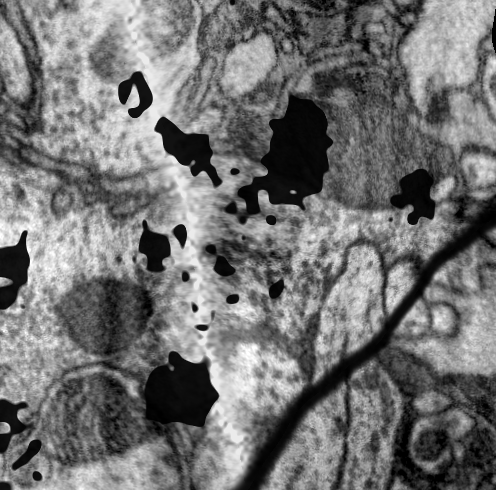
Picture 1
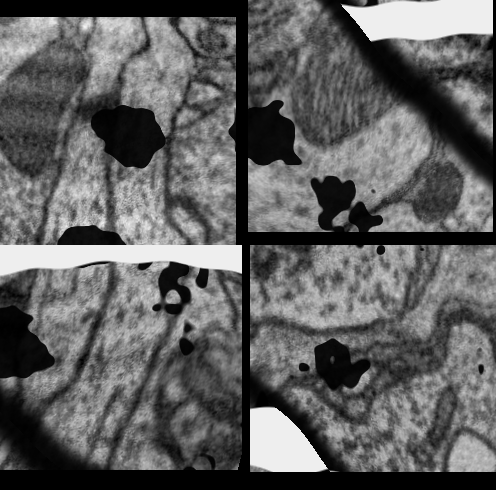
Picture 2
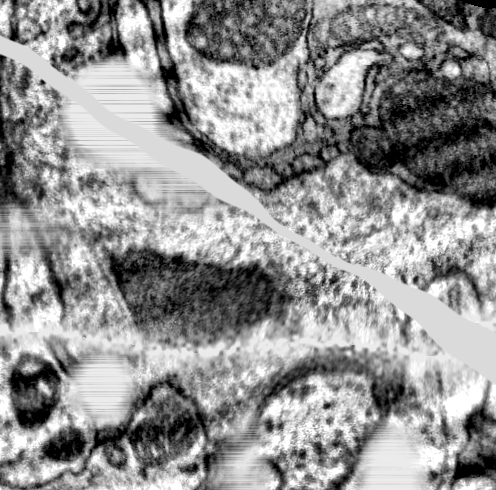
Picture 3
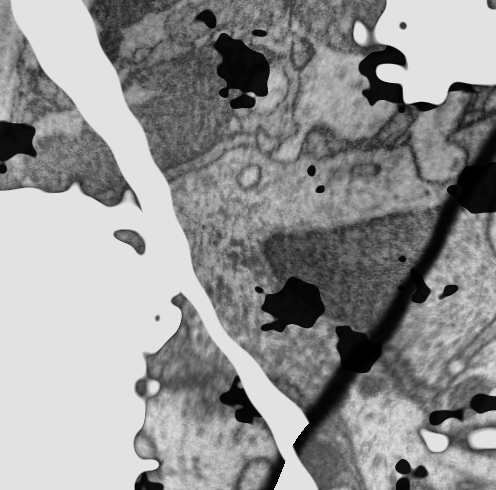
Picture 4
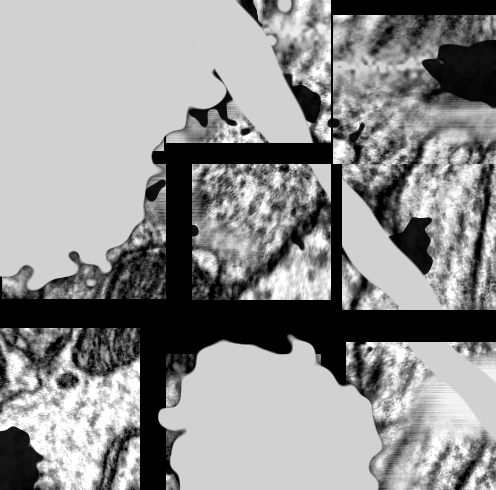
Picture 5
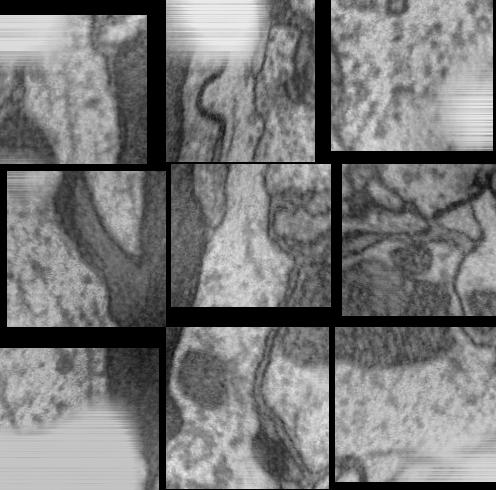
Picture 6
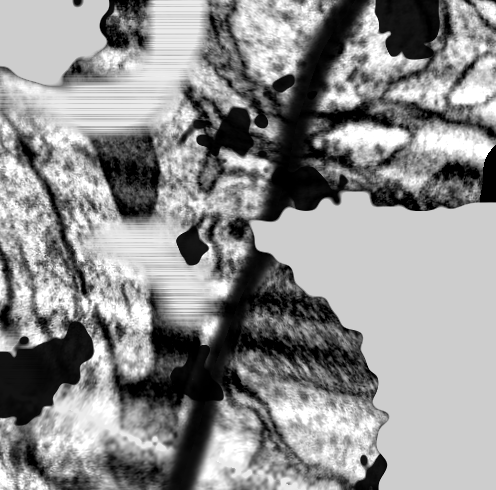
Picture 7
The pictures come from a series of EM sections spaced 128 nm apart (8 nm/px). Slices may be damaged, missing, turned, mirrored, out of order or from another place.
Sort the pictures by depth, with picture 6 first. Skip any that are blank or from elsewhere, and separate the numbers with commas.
6, 7, 2, 5, 1, 3, 4

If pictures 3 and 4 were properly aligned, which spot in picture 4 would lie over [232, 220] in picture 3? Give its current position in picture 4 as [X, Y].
[351, 191]

